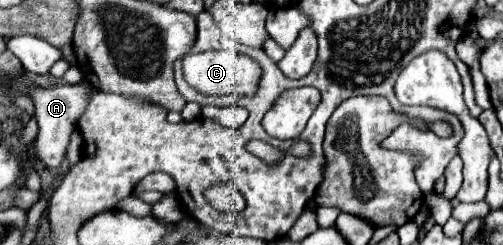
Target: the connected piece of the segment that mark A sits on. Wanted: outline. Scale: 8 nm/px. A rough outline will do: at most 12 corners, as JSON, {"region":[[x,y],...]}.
{"region":[[32,88],[36,156],[58,168],[86,88]]}

